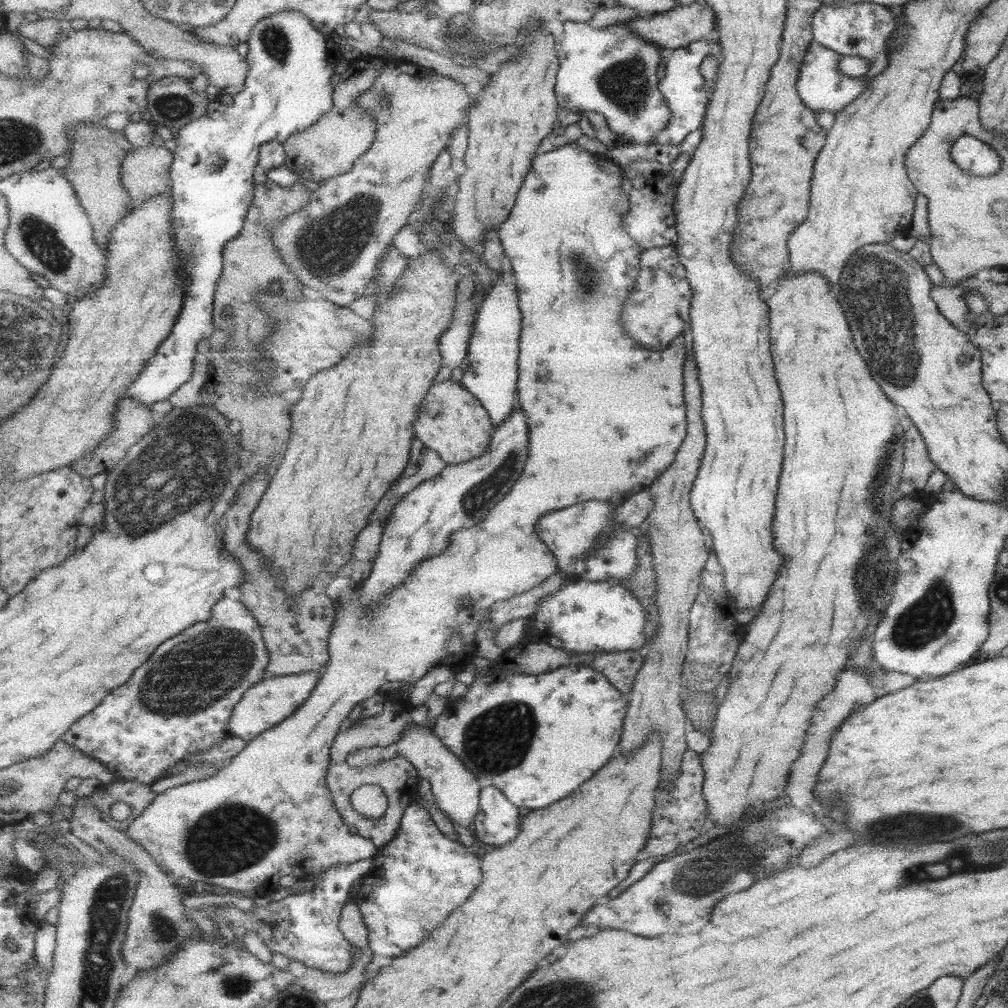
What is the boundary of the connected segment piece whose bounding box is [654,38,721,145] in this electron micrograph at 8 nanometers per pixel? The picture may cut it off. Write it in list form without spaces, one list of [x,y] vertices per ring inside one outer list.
[[[706,39],[697,40],[688,44],[683,49],[679,48],[670,51],[665,64],[666,72],[660,79],[660,88],[670,106],[672,117],[666,130],[662,130],[654,143],[657,144],[681,144],[686,140],[691,132],[698,130],[703,123],[702,117],[705,113],[705,106],[708,102],[710,92],[706,87],[706,82],[699,82],[699,62],[701,63],[705,56],[713,56],[715,60],[721,60],[721,47],[718,43],[707,41]]]

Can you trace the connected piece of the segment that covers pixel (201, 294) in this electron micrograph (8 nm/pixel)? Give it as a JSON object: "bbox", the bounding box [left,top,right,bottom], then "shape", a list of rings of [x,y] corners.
{"bbox":[127,10,344,407],"shape":[[[288,10],[287,12],[278,12],[278,14],[272,14],[264,18],[261,22],[257,23],[257,26],[250,33],[249,42],[249,53],[246,56],[248,59],[248,64],[250,66],[250,71],[248,77],[246,78],[245,90],[242,90],[238,95],[232,96],[232,104],[226,106],[222,104],[217,99],[217,110],[213,110],[208,114],[203,114],[201,118],[191,121],[188,125],[185,125],[178,132],[178,138],[175,140],[177,146],[174,150],[174,161],[171,169],[172,178],[172,194],[173,194],[173,217],[174,217],[174,239],[177,243],[177,248],[180,250],[182,256],[182,263],[180,264],[180,276],[186,278],[186,299],[183,303],[183,308],[180,313],[178,313],[178,319],[175,323],[174,330],[165,339],[162,346],[158,348],[157,354],[148,362],[146,370],[139,375],[139,378],[132,384],[130,390],[127,391],[127,398],[133,398],[133,400],[143,401],[143,404],[152,407],[158,402],[170,400],[171,396],[174,395],[175,391],[178,391],[188,380],[191,380],[193,376],[193,364],[195,364],[195,356],[197,356],[197,346],[201,340],[205,338],[209,339],[211,335],[214,334],[215,326],[213,326],[213,300],[215,300],[215,288],[217,288],[217,282],[222,278],[222,272],[224,269],[224,256],[223,251],[226,244],[233,240],[239,233],[243,230],[244,224],[246,223],[246,216],[248,210],[250,209],[251,203],[255,198],[254,194],[254,183],[253,174],[257,170],[257,164],[259,165],[260,159],[260,148],[262,144],[279,141],[284,143],[291,135],[298,132],[304,132],[306,128],[313,126],[317,123],[323,115],[326,115],[334,107],[334,87],[331,85],[331,78],[335,74],[335,65],[338,64],[339,58],[344,55],[334,46],[331,42],[330,35],[323,34],[319,32],[319,29],[315,28],[315,25],[307,16],[298,10]]]}

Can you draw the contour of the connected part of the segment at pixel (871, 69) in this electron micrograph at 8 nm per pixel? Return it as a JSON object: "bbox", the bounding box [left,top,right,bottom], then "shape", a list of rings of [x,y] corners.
{"bbox":[811,2,895,82],"shape":[[[868,2],[821,5],[814,10],[811,21],[812,40],[836,54],[867,60],[868,69],[862,79],[866,82],[887,66],[886,41],[895,28],[890,7]]]}

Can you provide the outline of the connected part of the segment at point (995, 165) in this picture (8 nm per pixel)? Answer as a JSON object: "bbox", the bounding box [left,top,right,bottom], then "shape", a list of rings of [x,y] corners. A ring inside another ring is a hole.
{"bbox":[950,135,1001,176],"shape":[[[961,135],[950,145],[950,158],[967,174],[991,176],[999,170],[1001,155],[993,145]]]}

